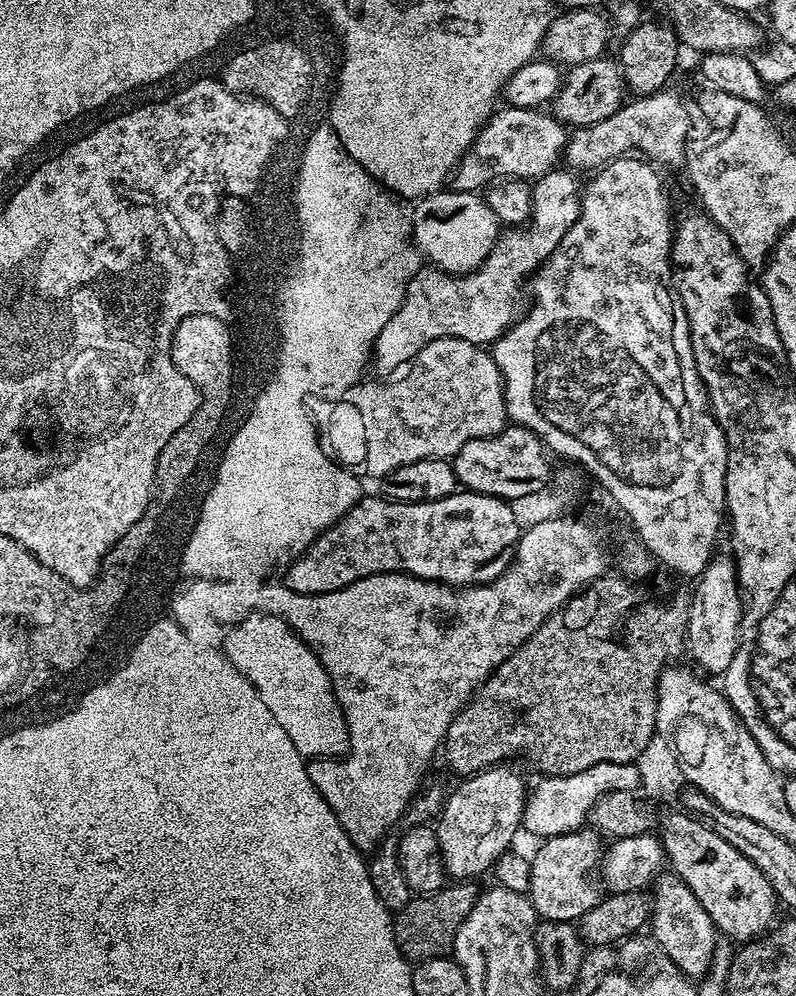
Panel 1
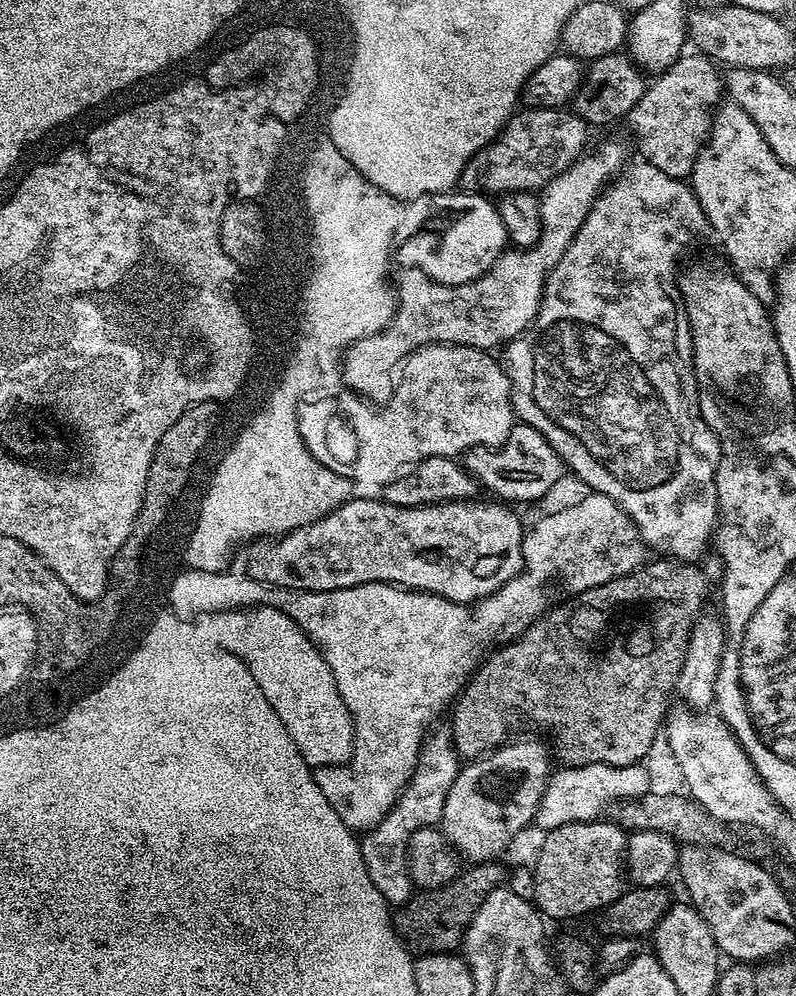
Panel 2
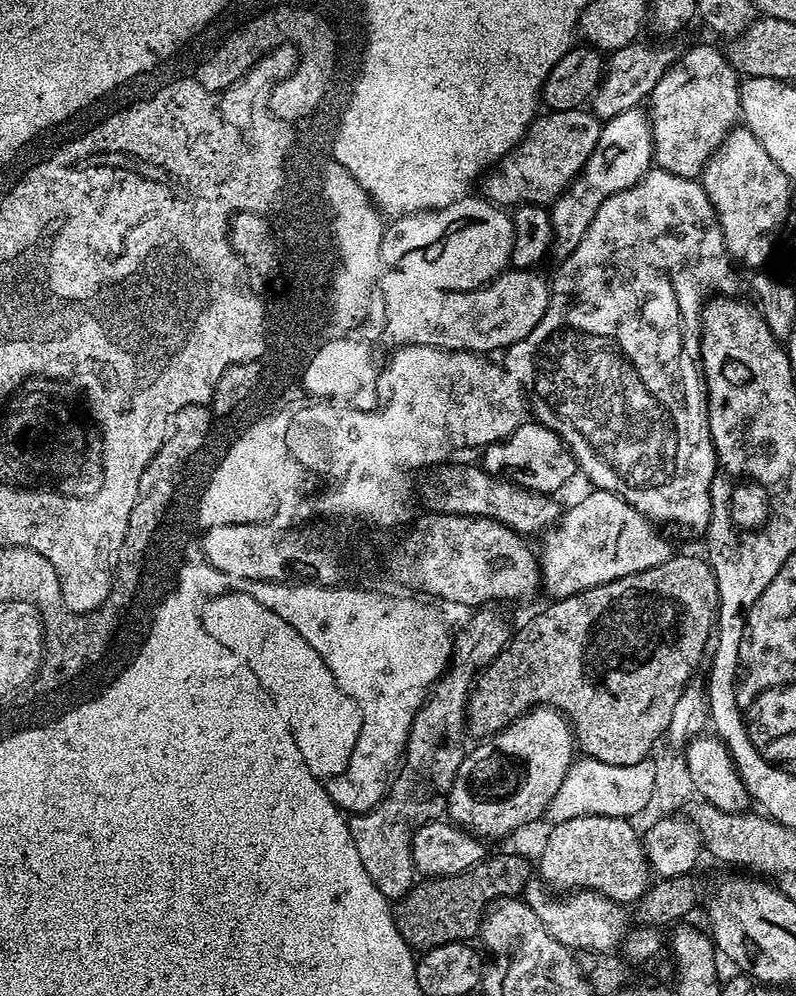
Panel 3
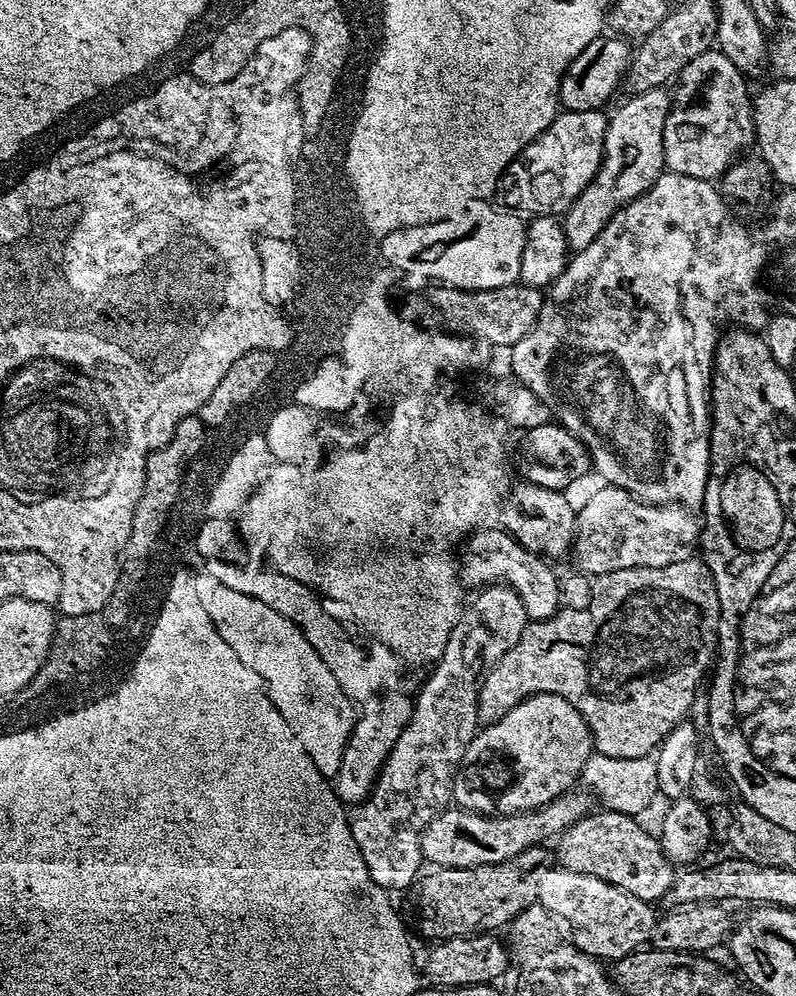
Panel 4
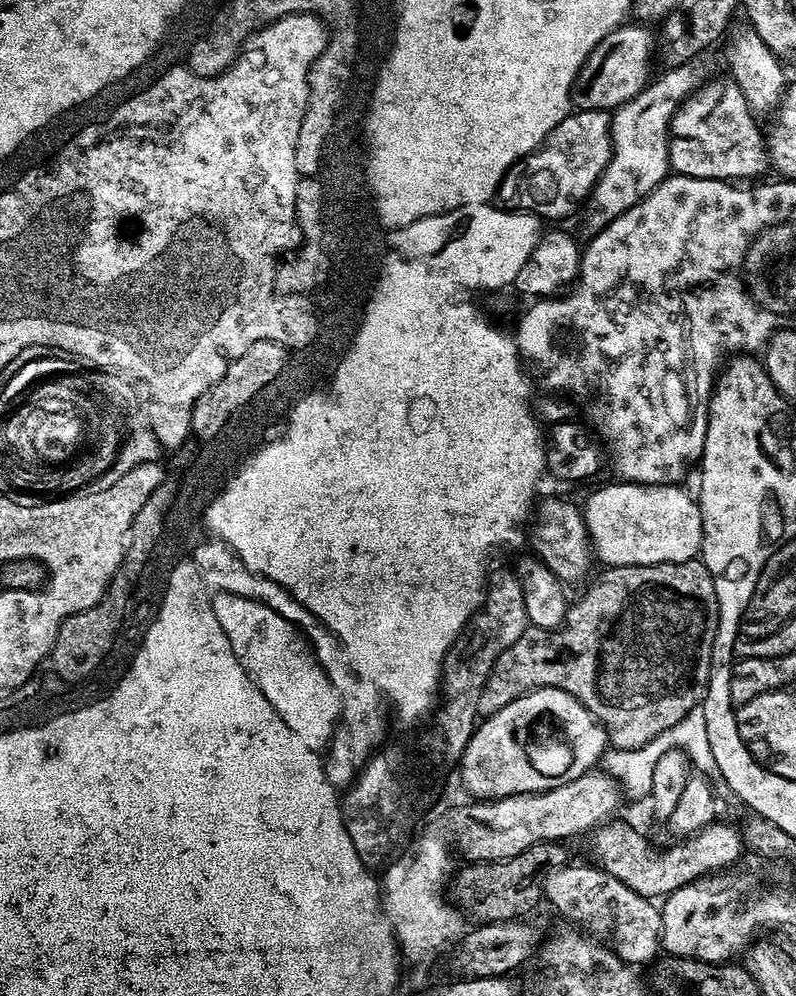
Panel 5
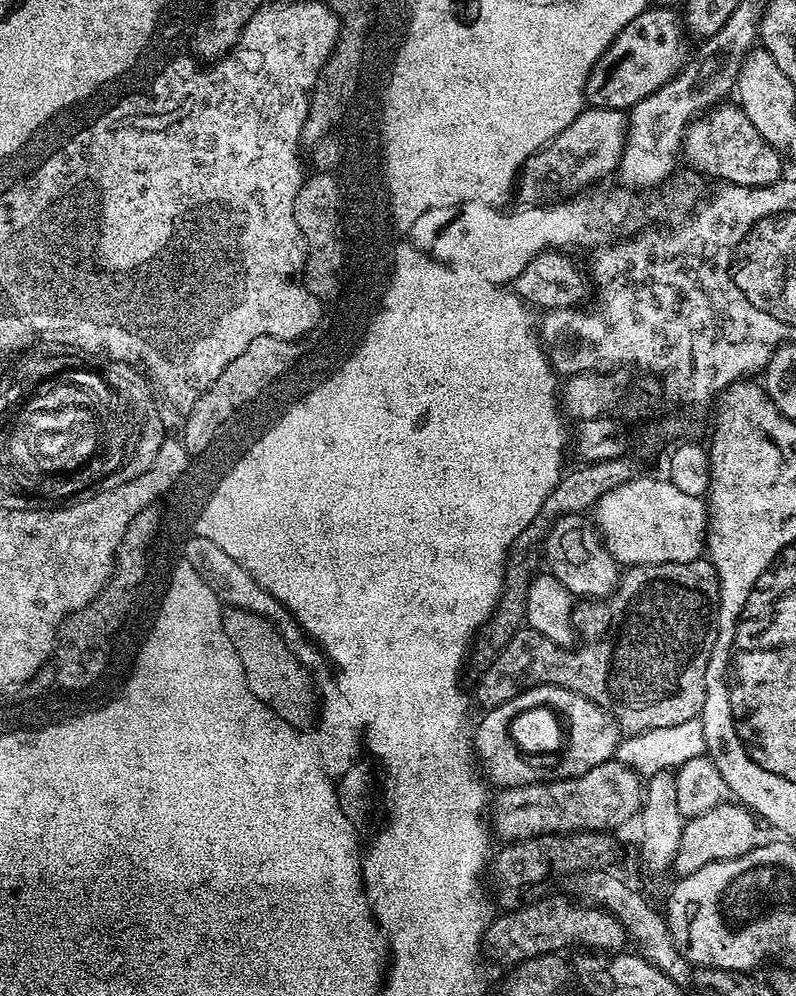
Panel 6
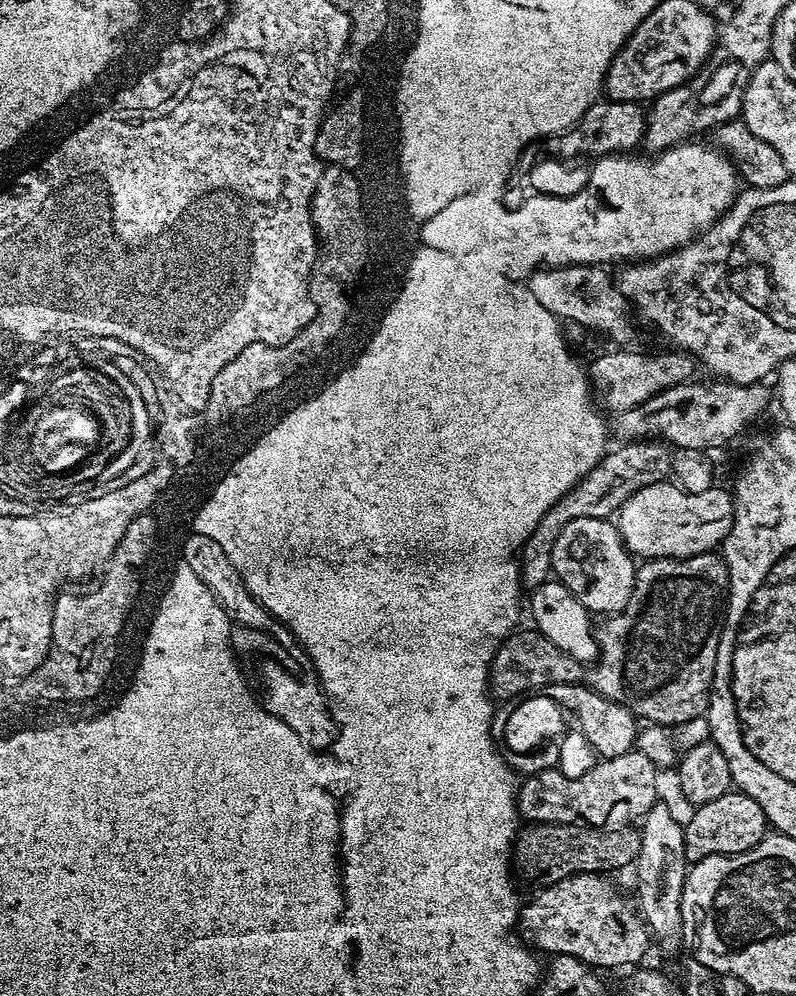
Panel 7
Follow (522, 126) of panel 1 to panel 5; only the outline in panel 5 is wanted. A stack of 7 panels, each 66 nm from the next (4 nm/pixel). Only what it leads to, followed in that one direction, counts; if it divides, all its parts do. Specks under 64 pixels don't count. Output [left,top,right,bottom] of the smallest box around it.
[500,110,612,221]

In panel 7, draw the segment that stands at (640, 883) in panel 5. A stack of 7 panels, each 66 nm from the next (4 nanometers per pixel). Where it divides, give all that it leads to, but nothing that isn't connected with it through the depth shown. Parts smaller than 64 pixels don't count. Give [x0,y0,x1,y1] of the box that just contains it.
[684,790,770,862]

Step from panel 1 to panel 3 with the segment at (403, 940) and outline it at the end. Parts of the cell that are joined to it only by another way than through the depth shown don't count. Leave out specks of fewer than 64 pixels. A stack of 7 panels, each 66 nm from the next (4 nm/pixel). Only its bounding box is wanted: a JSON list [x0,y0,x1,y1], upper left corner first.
[395,852,534,953]

